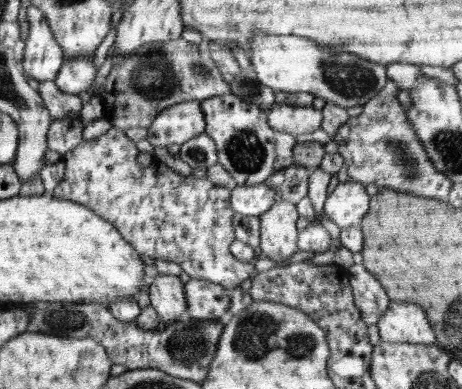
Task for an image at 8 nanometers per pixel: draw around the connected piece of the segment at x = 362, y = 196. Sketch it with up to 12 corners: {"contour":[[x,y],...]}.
{"contour":[[339,183],[323,212],[340,229],[360,226],[370,199],[364,185]]}

